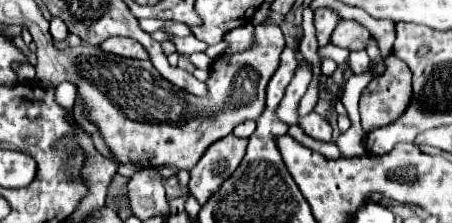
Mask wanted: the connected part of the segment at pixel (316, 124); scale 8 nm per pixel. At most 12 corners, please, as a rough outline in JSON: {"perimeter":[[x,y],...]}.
{"perimeter":[[317,113],[299,119],[303,131],[319,141],[331,141],[331,125]]}

